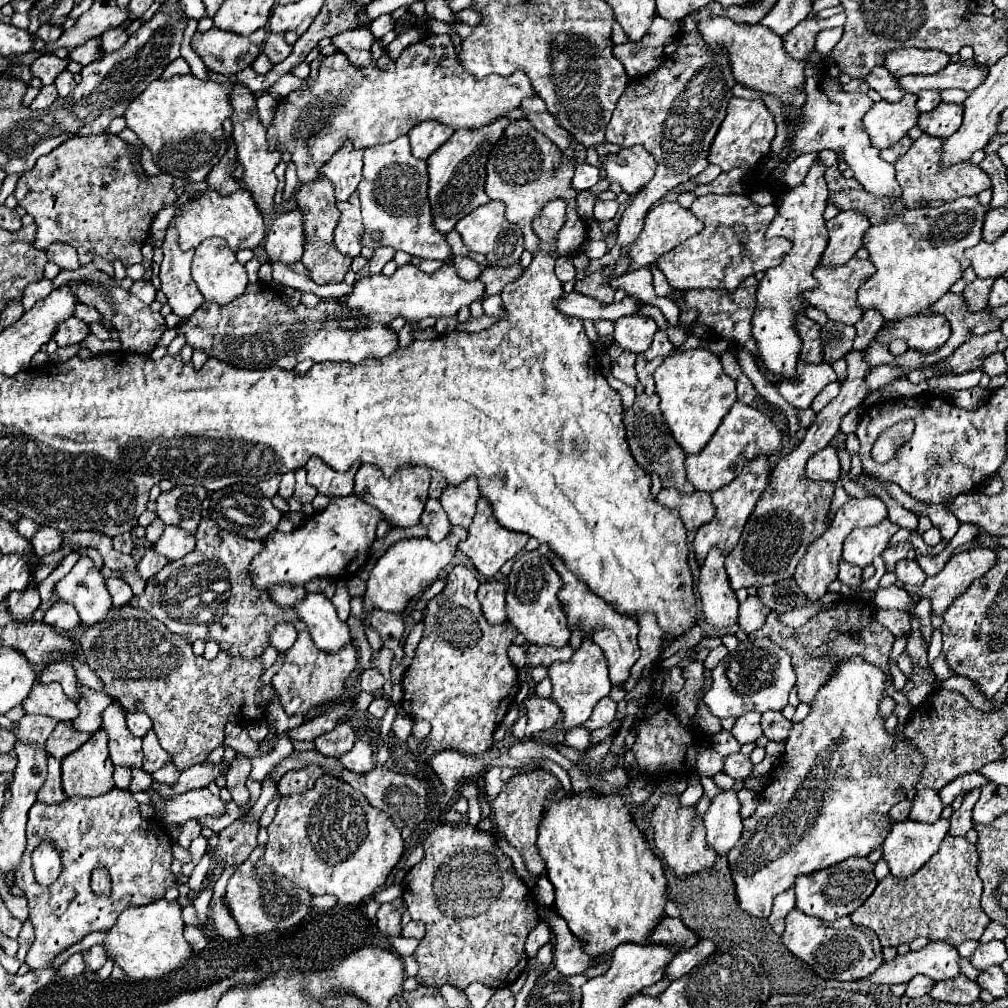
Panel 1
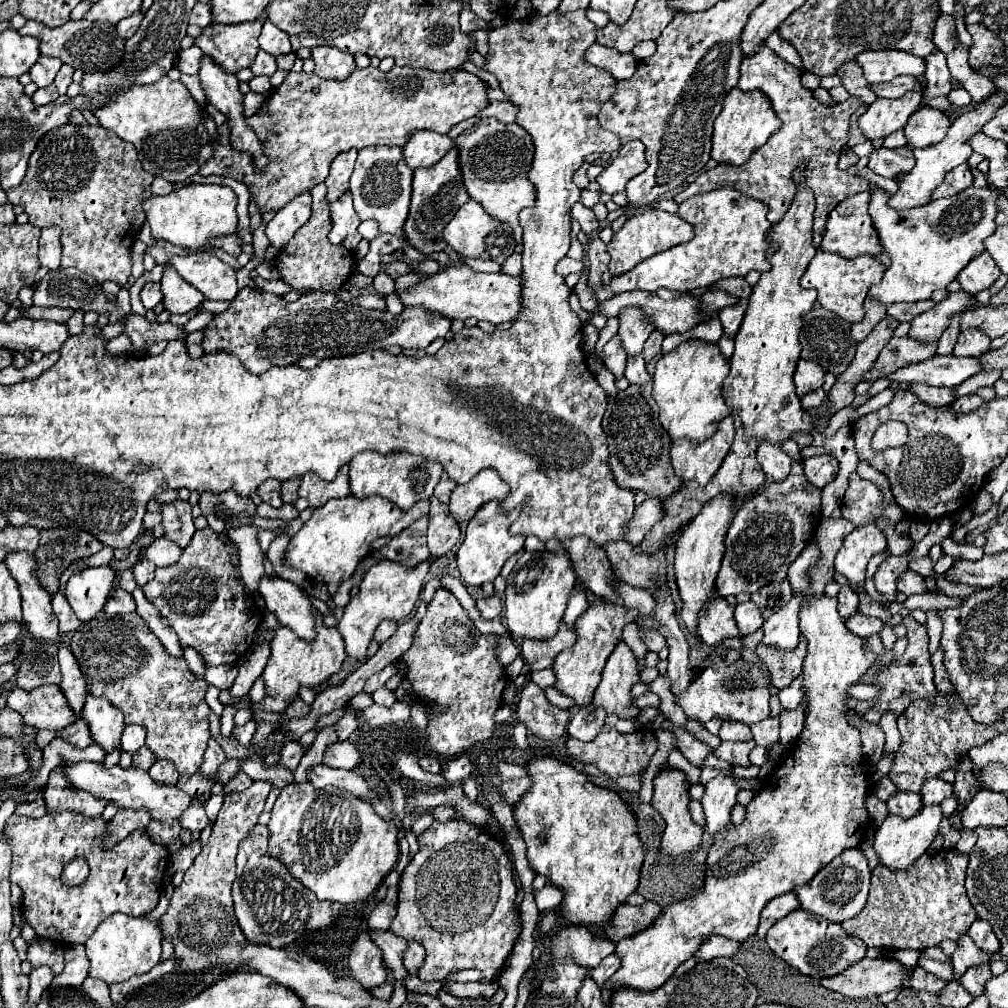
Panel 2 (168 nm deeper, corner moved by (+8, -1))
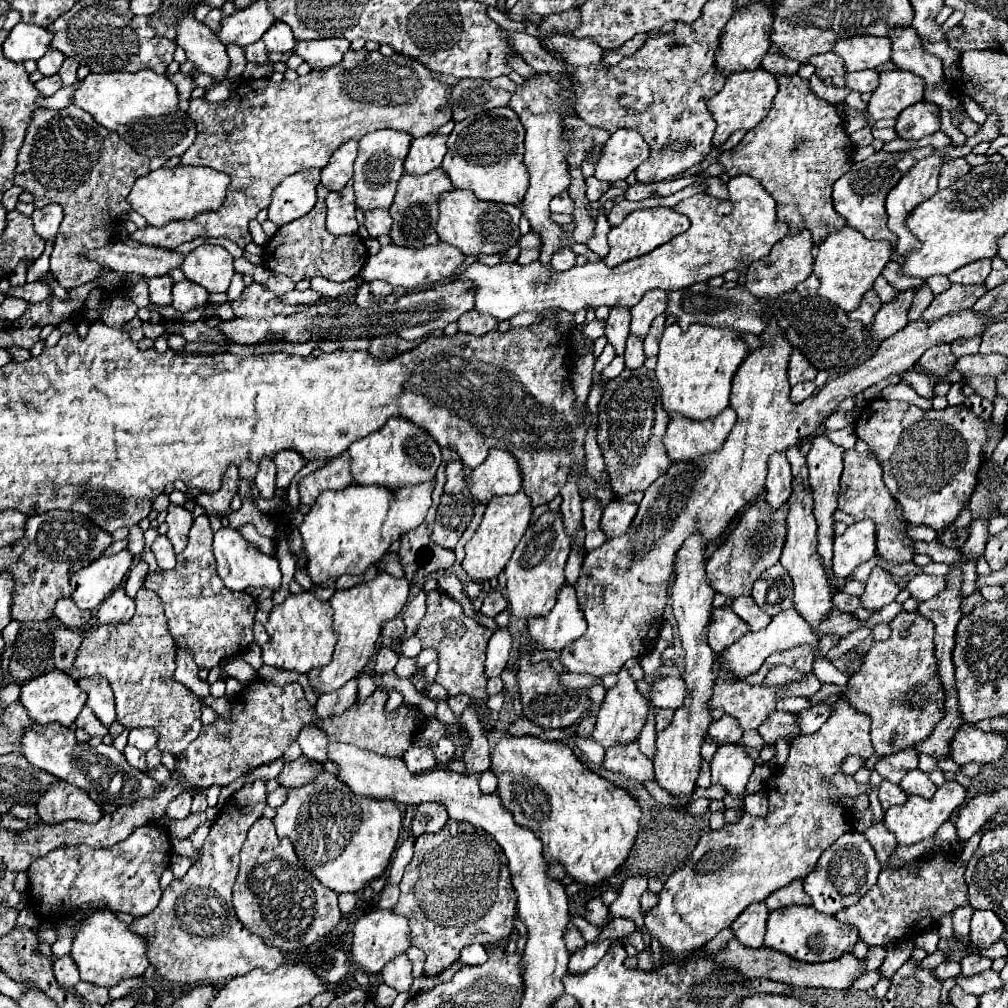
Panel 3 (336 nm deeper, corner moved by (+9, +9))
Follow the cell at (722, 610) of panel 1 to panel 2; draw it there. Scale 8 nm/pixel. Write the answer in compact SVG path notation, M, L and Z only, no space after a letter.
M717 597L713 603L709 603L709 607L705 607L705 611L701 611L697 631L705 645L715 647L727 637L741 637L739 627L733 619L733 609L735 607L731 607L725 599Z

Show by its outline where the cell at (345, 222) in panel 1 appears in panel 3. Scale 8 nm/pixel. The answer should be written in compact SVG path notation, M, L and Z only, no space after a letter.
M352 179L342 191L332 191L326 197L326 205L326 229L332 235L354 235L358 231L358 223L354 217L356 205Z

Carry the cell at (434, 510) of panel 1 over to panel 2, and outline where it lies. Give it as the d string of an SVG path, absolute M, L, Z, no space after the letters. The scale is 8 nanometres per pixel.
M431 497L429 511L429 531L427 531L427 547L431 555L443 557L447 555L461 539L461 527L449 513L449 505Z

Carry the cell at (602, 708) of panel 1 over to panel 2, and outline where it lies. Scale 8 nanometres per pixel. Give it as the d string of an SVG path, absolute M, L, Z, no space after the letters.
M589 705L589 707L579 709L573 715L573 719L571 719L569 727L567 727L567 733L571 737L579 739L579 741L589 743L589 741L593 741L599 735L603 723L605 723L605 711L601 711L599 707Z

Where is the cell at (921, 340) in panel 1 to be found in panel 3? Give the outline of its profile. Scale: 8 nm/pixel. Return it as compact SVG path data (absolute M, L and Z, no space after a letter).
M952 285L948 291L934 297L930 307L922 313L924 321L934 321L952 311L970 309L986 293L984 285Z

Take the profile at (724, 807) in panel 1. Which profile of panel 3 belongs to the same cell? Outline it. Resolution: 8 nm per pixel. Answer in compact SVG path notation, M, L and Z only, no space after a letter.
M720 745L712 761L712 783L722 785L728 795L740 797L746 791L748 777L754 769L754 761L738 745Z

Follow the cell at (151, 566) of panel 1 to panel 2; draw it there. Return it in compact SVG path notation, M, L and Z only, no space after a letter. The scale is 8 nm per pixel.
M139 561L135 567L133 567L133 575L135 575L135 581L137 581L137 587L143 587L145 583L149 583L155 575L155 565L151 561Z

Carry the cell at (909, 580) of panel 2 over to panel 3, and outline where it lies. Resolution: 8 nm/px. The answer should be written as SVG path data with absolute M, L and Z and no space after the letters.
M926 573L910 577L906 583L906 589L910 591L910 595L918 601L928 601L936 593L940 593L944 587L946 587L944 577L934 577L934 575L926 575Z

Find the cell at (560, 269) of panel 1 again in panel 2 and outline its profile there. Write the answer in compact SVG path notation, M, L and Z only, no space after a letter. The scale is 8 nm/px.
M563 257L559 263L557 263L557 273L561 277L567 277L569 273L579 273L583 269L583 263L581 261L575 261L575 259L569 259L569 257Z

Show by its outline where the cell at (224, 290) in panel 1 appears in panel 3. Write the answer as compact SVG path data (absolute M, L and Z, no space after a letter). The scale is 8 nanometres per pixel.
M200 245L184 257L182 271L188 281L202 285L208 293L224 293L232 281L234 259L218 245Z

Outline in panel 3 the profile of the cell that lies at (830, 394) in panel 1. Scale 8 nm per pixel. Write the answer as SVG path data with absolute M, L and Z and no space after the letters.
M804 381L804 383L798 383L798 385L794 385L794 387L792 387L790 399L792 399L794 403L800 403L800 401L808 399L808 397L814 393L814 389L816 389L814 381Z

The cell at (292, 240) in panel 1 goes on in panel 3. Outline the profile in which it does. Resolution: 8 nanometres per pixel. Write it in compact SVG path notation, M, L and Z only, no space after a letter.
M300 171L290 175L274 189L272 203L268 207L268 219L278 227L304 217L316 205L316 185L320 183L320 171Z

